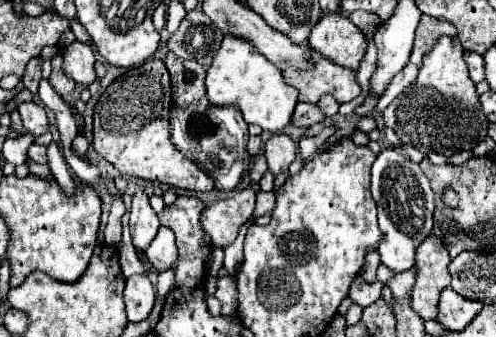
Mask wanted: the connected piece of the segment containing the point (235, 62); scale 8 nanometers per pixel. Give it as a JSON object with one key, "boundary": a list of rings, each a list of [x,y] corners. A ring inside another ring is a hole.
{"boundary":[[[229,34],[223,38],[217,56],[207,68],[205,86],[207,98],[215,106],[237,106],[247,124],[259,124],[263,130],[271,132],[277,132],[289,124],[297,104],[297,90],[285,84],[281,70],[271,66],[271,62],[267,62],[267,58],[263,58],[263,54],[259,54],[251,42],[231,38]]]}

